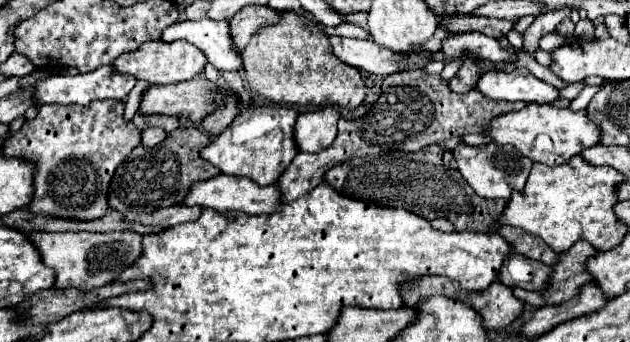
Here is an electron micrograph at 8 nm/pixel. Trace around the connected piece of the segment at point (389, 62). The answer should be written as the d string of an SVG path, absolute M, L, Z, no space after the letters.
M329 36L333 54L359 70L365 70L369 74L387 76L393 72L399 72L407 66L407 56L389 52L387 48L381 48L373 44L373 40L357 40L357 38L343 38L343 36Z

